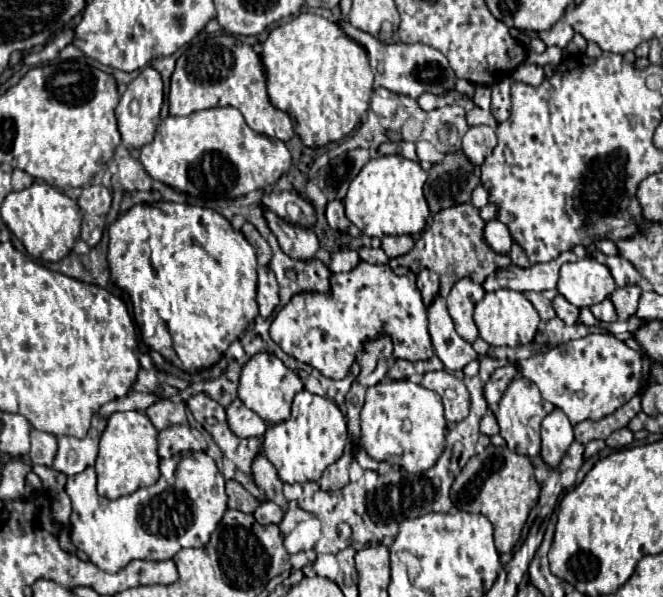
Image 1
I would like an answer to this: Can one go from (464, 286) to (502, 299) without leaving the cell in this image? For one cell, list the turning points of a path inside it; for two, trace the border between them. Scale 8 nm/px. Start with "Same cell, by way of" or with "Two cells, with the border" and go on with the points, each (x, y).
Two cells, with the border (479, 337), (479, 331), (476, 327), (473, 314), (477, 302), (480, 302), (485, 297), (486, 292)

